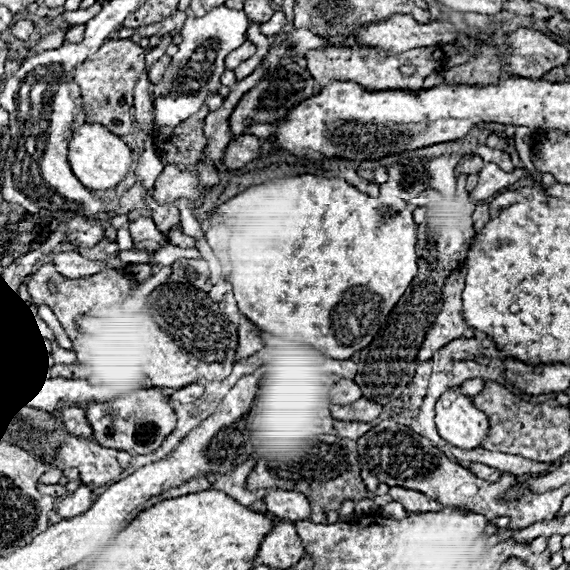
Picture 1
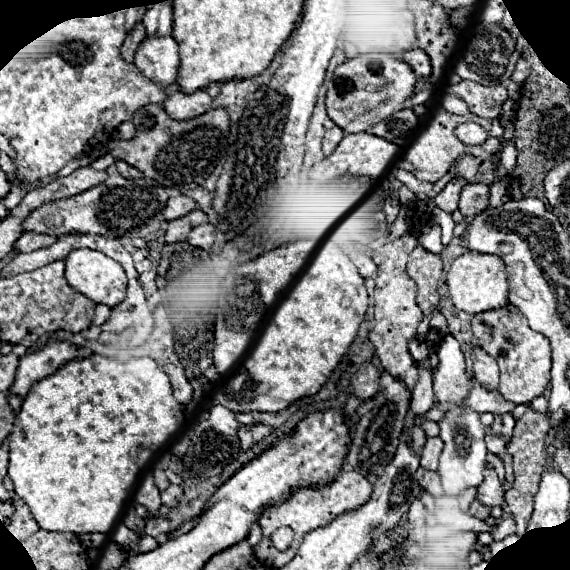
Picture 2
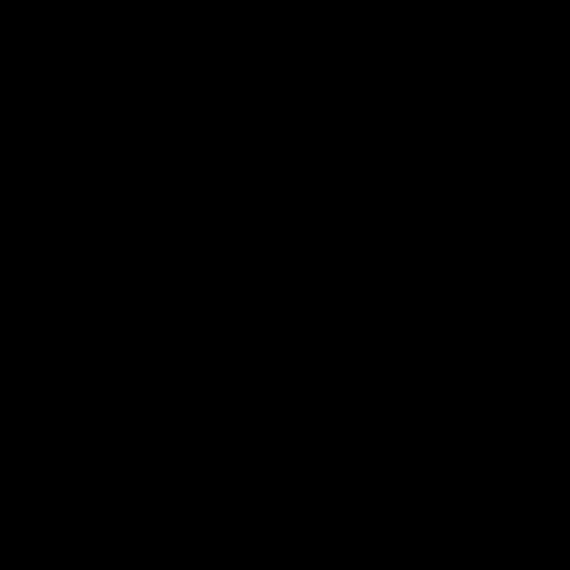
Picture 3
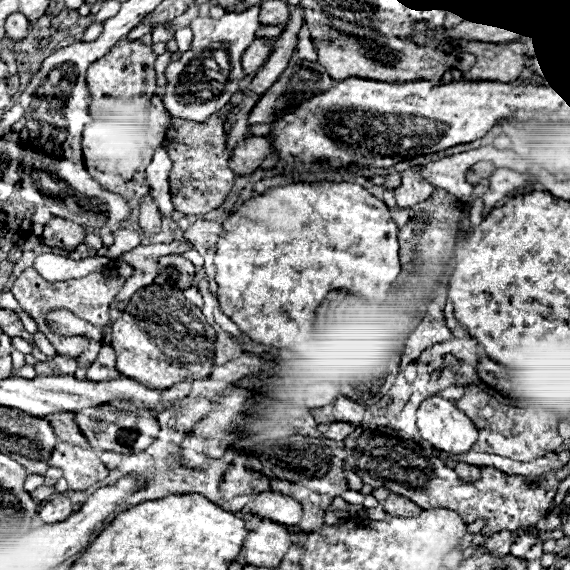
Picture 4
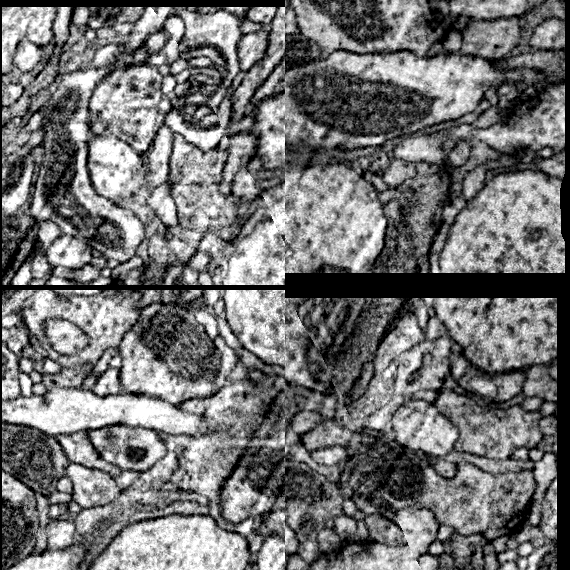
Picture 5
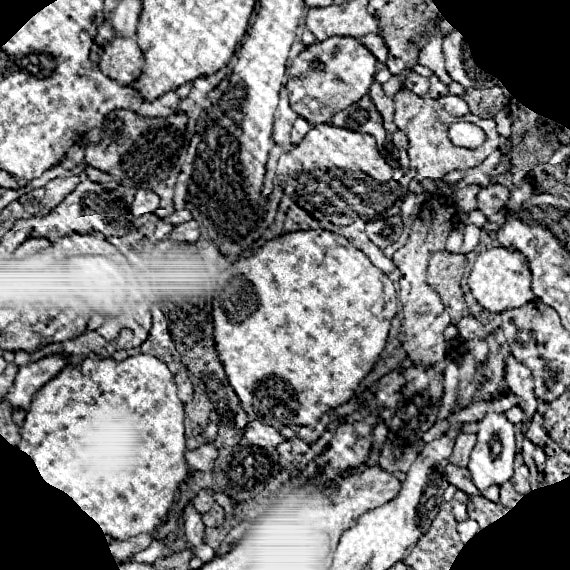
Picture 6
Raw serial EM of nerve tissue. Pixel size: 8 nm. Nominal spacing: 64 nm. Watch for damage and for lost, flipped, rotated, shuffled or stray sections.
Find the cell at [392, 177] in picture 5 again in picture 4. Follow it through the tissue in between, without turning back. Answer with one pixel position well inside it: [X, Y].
[413, 191]

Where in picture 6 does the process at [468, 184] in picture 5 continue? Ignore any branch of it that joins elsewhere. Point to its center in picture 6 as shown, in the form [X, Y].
[194, 528]

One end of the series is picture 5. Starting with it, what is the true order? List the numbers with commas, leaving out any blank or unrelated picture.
5, 4, 1, 2, 6

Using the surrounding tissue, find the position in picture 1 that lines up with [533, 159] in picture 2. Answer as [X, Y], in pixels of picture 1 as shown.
[17, 231]

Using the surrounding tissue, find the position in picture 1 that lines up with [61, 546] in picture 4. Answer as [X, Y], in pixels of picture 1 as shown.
[76, 545]

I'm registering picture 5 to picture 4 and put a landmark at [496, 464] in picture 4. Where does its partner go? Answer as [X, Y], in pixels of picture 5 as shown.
[475, 463]

